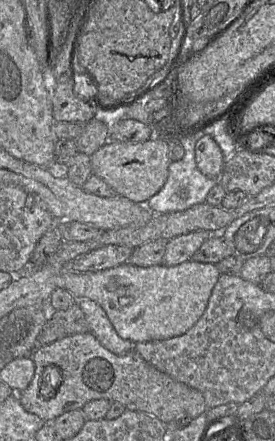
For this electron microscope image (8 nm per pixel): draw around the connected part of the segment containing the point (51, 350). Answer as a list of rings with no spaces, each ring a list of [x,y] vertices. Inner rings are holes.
[[[90,332],[66,336],[50,344],[38,347],[32,353],[32,360],[34,362],[34,376],[28,387],[18,393],[18,398],[26,411],[36,414],[45,422],[52,422],[55,418],[66,412],[82,409],[87,402],[95,399],[107,399],[111,403],[121,403],[127,410],[147,413],[156,417],[164,424],[178,418],[197,418],[208,409],[204,396],[200,391],[173,380],[147,363],[135,351],[124,355],[116,355],[110,352]],[[47,366],[54,366],[60,370],[61,382],[54,391],[44,396],[41,393],[40,379]]]

